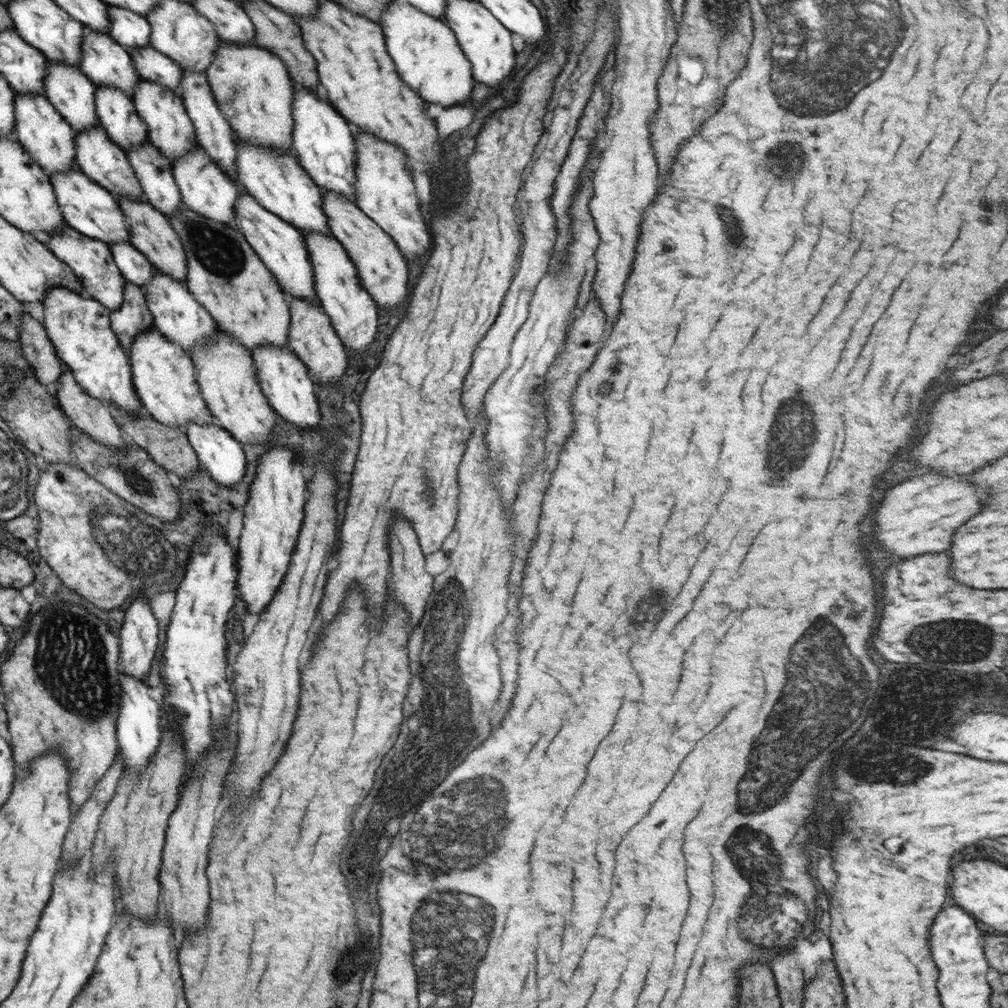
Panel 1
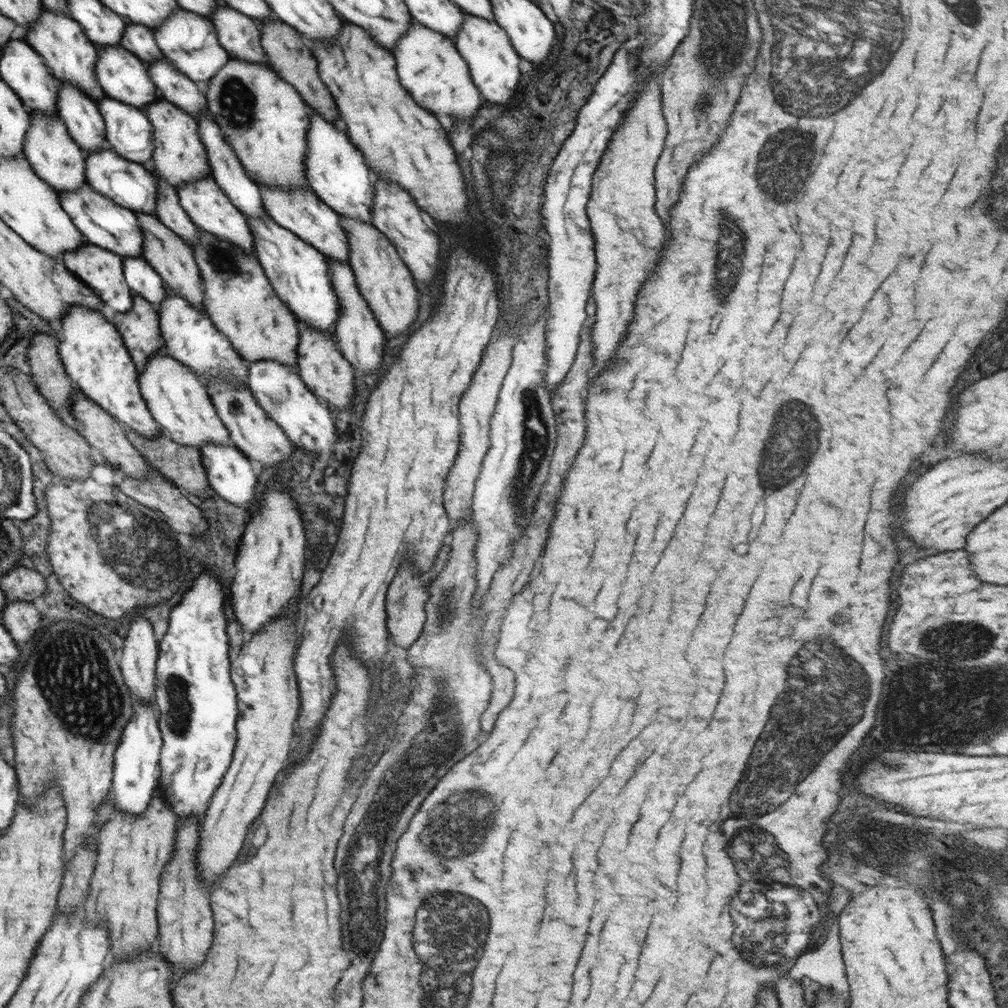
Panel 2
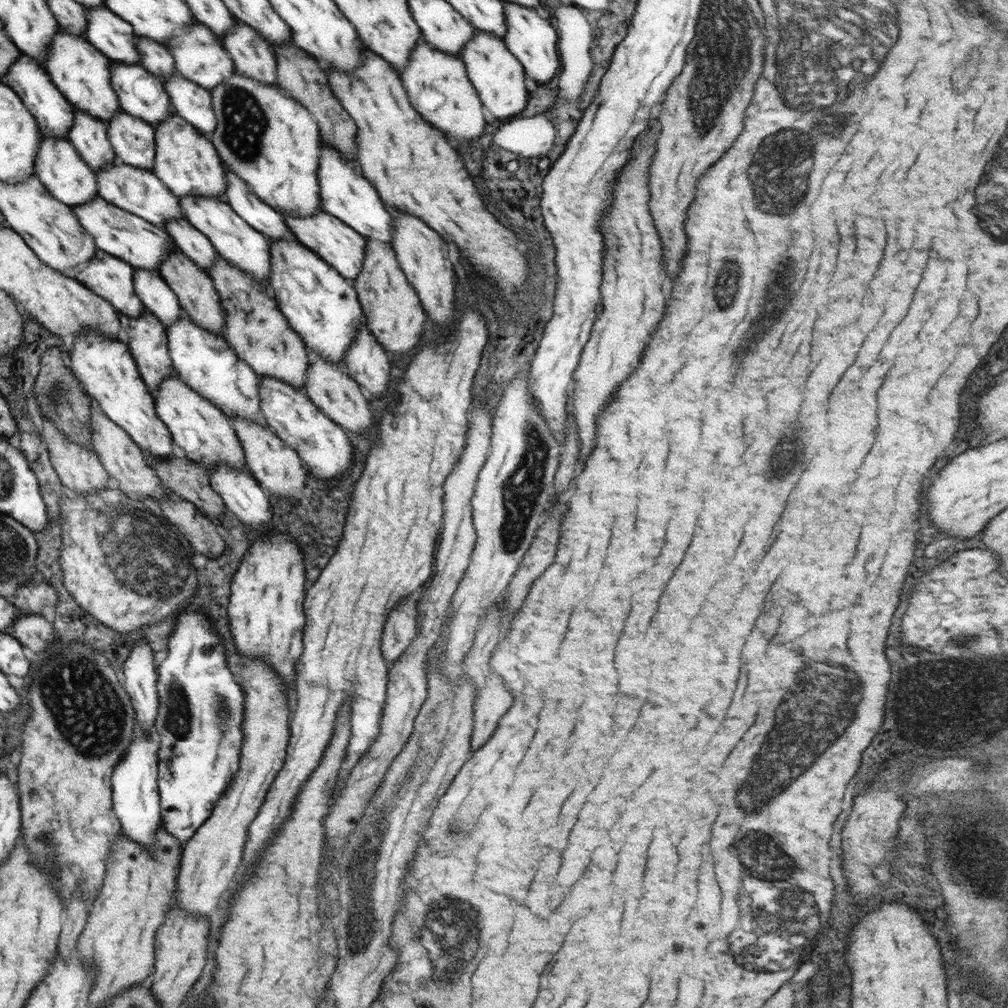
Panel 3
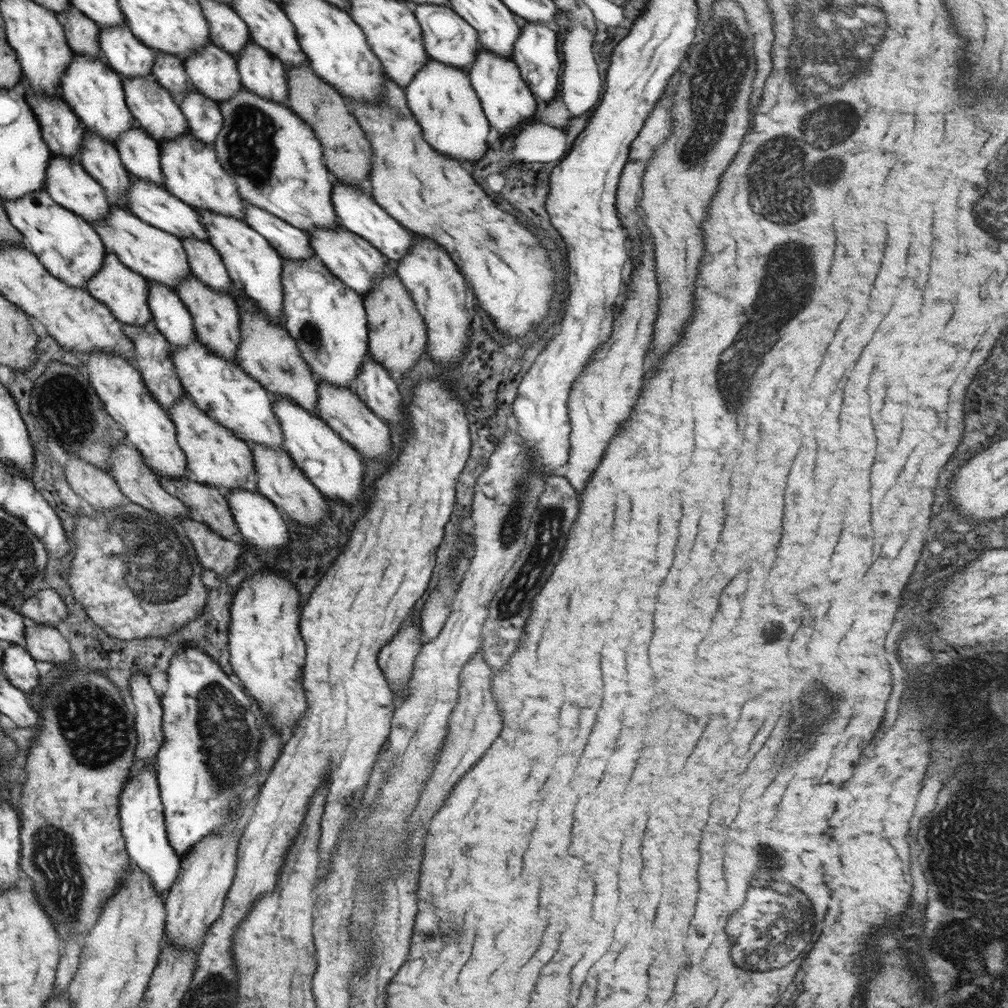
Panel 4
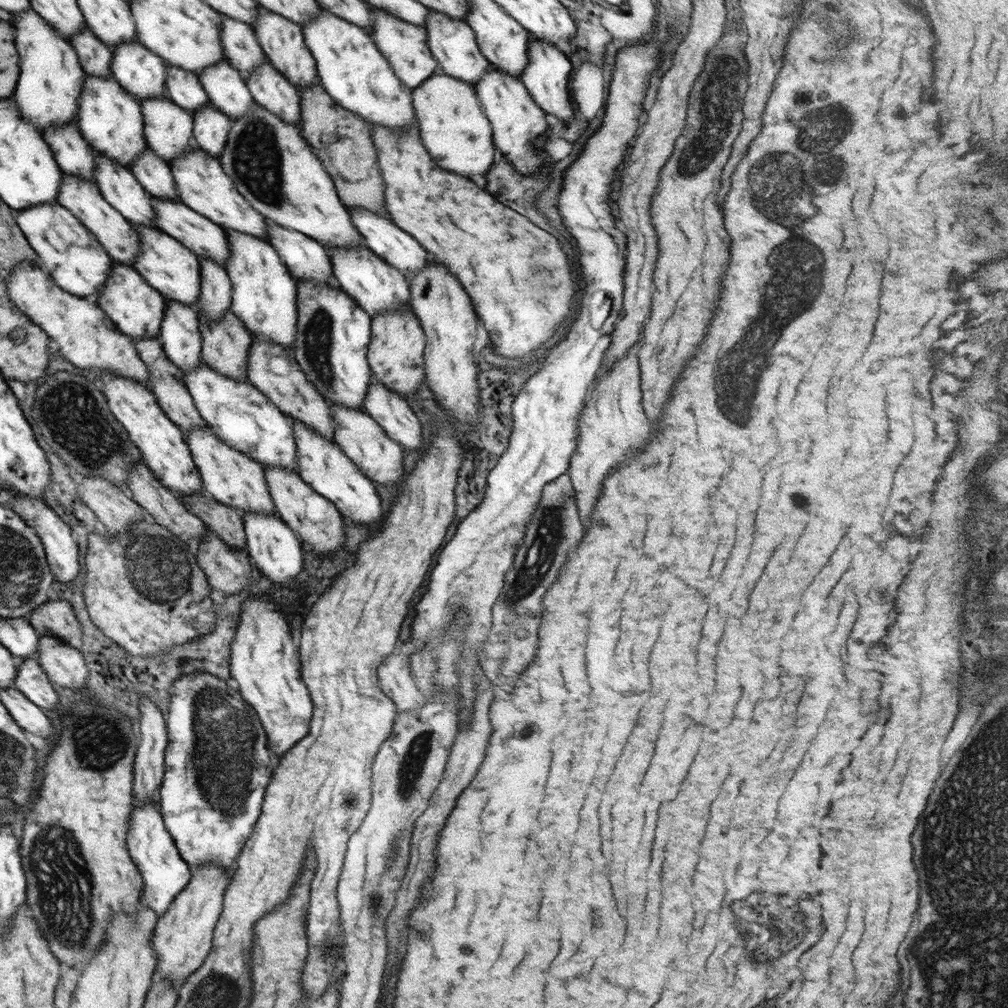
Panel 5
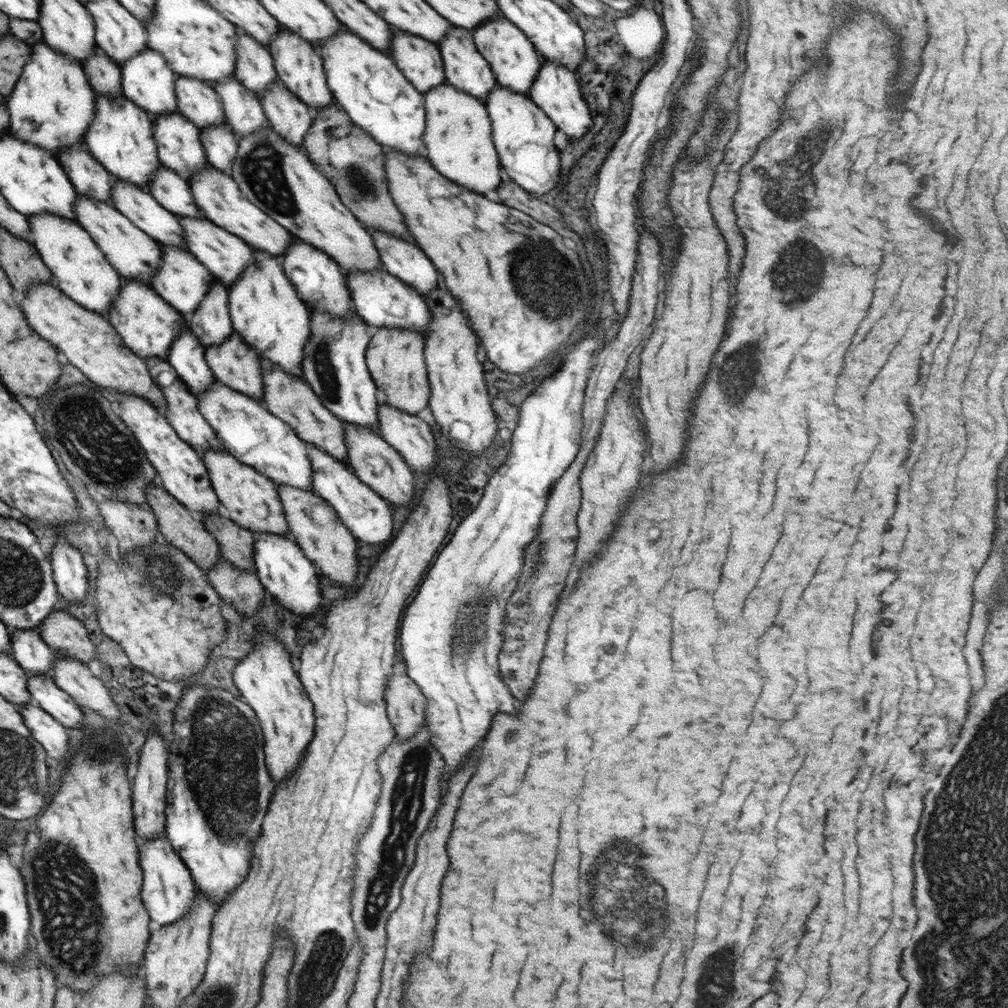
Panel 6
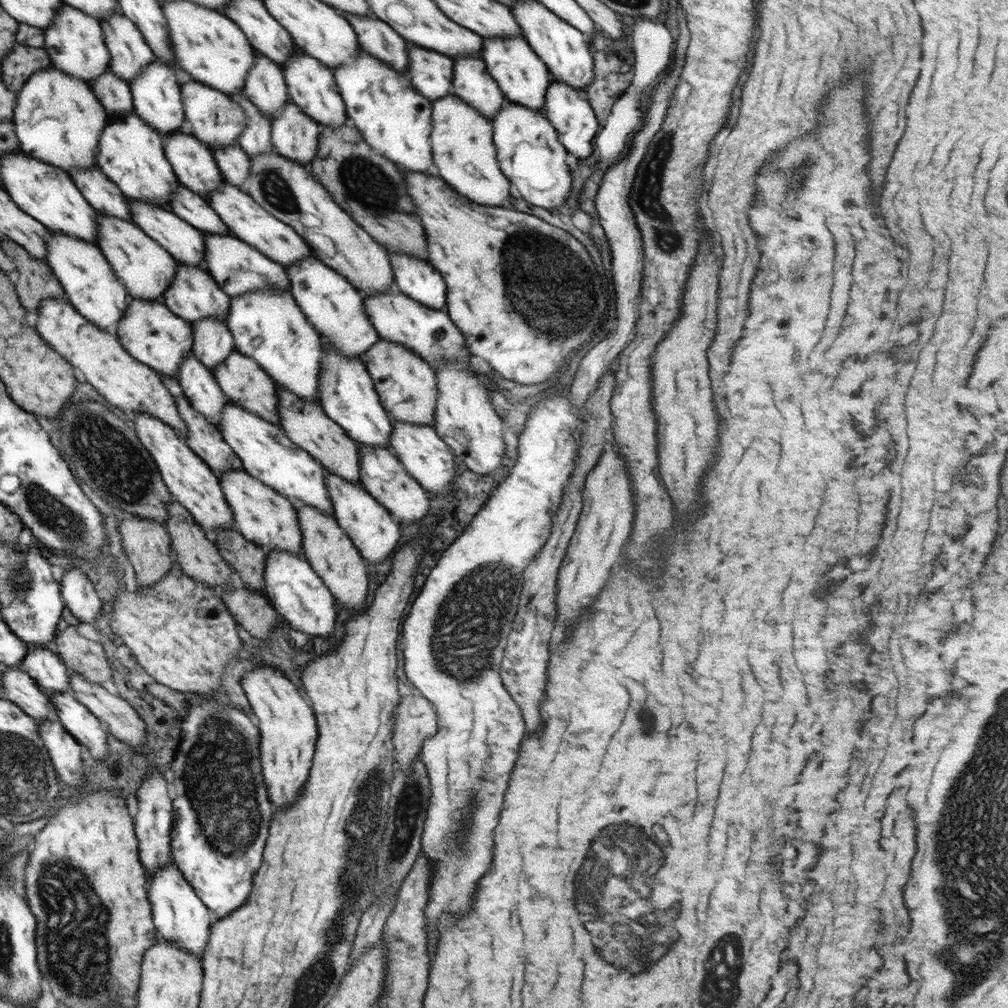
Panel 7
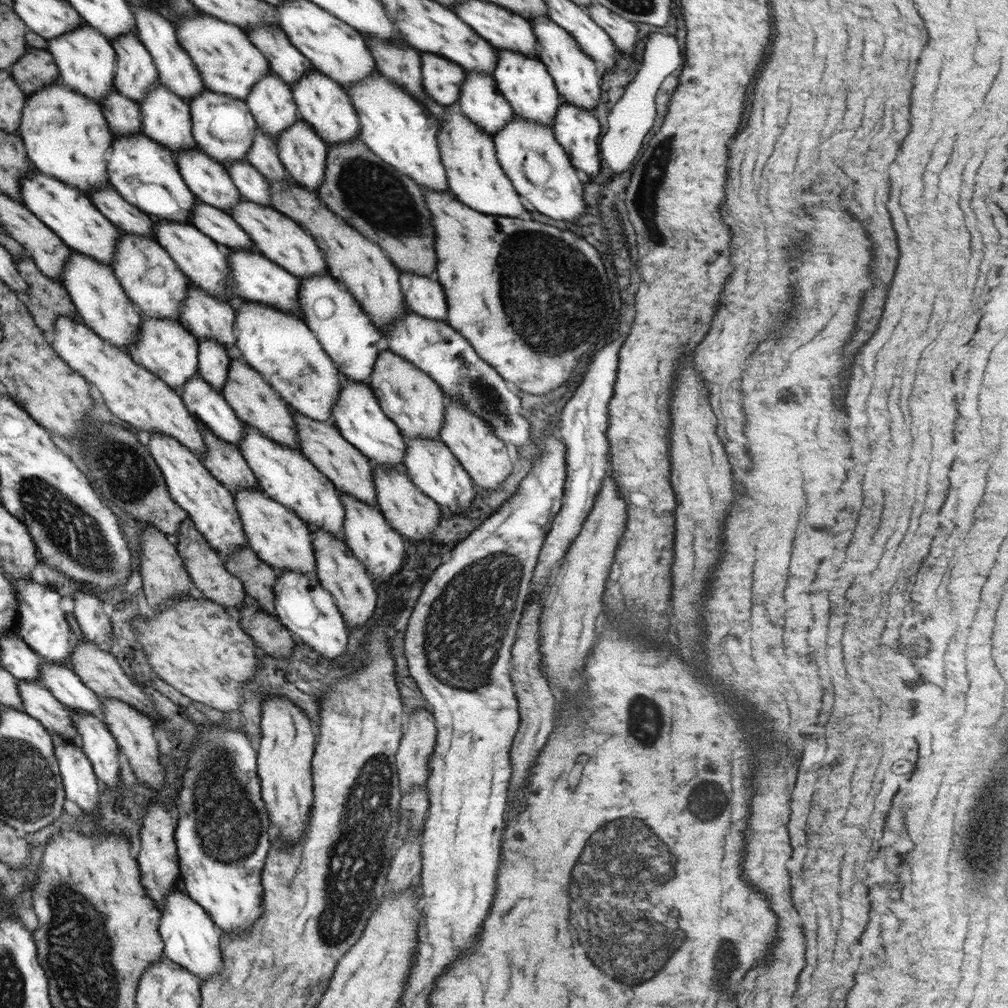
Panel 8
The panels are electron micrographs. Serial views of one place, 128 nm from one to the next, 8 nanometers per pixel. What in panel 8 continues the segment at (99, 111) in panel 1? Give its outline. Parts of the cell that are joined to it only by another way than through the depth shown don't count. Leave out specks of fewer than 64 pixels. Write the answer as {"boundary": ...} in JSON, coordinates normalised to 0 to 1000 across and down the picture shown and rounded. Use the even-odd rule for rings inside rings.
{"boundary":[[[195,198],[194,202],[198,204],[198,212],[190,210],[188,222],[213,237],[222,248],[256,249],[248,237],[248,233],[238,226],[230,213],[212,206],[212,204],[200,202],[198,198]]]}

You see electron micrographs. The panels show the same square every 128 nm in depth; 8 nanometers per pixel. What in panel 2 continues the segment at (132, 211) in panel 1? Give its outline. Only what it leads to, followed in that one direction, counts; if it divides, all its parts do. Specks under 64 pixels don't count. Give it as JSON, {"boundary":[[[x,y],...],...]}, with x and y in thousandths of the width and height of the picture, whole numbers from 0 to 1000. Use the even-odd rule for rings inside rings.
{"boundary":[[[133,210],[141,229],[143,229],[143,256],[153,268],[161,275],[164,283],[181,296],[185,296],[190,304],[198,310],[204,311],[202,305],[202,287],[200,287],[200,273],[192,257],[190,246],[174,229],[169,228],[160,217],[152,212]]]}

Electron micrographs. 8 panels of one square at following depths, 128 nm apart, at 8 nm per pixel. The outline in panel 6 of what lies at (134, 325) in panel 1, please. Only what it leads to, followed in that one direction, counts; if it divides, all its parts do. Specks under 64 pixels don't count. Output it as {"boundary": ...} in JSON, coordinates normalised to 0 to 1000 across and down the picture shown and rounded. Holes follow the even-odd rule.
{"boundary":[[[147,355],[145,359],[148,361],[151,375],[153,375],[155,381],[161,379],[159,373],[165,373],[167,375],[167,377],[163,377],[167,381],[163,381],[161,385],[164,395],[166,395],[164,411],[167,420],[173,425],[176,432],[198,450],[202,446],[223,446],[222,441],[218,439],[212,427],[204,418],[204,415],[201,415],[198,408],[196,408],[195,393],[186,387],[186,384],[179,378],[179,374],[176,373],[174,366],[165,357],[159,357],[157,355]],[[169,379],[172,379],[172,381],[169,381]]]}

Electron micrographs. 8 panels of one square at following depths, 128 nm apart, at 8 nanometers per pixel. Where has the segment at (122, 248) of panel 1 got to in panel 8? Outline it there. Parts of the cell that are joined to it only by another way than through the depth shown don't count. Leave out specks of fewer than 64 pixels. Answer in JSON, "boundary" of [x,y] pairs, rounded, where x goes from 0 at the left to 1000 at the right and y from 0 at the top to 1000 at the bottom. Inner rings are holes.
{"boundary":[[[198,371],[183,382],[182,399],[192,415],[220,437],[237,443],[243,423],[219,389],[212,388]]]}

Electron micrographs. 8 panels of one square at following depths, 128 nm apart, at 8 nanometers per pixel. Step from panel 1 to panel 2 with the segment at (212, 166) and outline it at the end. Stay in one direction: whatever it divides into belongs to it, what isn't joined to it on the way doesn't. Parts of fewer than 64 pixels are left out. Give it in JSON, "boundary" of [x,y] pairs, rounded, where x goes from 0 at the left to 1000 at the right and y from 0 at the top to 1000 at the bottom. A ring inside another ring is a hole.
{"boundary":[[[204,175],[200,179],[179,185],[177,192],[179,204],[183,206],[183,210],[189,216],[189,220],[193,221],[198,228],[208,230],[218,238],[236,244],[238,248],[242,248],[242,252],[253,252],[253,236],[250,233],[249,224],[246,223],[245,214],[228,200],[228,196],[222,192],[221,187],[210,175]]]}

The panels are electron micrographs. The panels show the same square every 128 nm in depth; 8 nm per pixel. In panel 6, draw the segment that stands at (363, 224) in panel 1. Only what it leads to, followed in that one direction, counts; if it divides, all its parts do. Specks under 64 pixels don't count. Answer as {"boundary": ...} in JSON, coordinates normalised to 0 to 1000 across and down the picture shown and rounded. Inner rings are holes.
{"boundary":[[[375,325],[369,327],[362,349],[362,359],[374,387],[381,389],[382,401],[414,413],[426,403],[428,384],[421,354],[422,335],[415,329],[399,325]]]}

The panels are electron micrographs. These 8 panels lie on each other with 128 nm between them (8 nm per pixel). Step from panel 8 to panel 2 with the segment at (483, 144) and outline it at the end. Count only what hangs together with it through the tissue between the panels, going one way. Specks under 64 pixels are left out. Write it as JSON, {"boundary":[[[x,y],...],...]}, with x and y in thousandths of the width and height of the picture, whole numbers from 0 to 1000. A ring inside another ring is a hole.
{"boundary":[[[410,20],[403,34],[393,42],[393,48],[388,52],[393,61],[396,80],[415,105],[430,114],[446,115],[452,121],[470,119],[474,107],[478,105],[478,99],[474,86],[465,75],[464,63],[456,56],[450,40]]]}

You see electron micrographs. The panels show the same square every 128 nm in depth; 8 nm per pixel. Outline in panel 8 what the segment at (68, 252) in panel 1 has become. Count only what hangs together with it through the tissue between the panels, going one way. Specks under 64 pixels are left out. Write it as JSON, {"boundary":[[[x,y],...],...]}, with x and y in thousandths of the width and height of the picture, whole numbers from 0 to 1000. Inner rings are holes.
{"boundary":[[[142,313],[142,319],[139,319],[139,339],[127,343],[125,348],[138,363],[157,372],[167,384],[177,385],[188,375],[198,371],[199,349],[196,347],[196,343],[197,339],[194,333],[187,329],[178,318],[155,317],[149,313]]]}

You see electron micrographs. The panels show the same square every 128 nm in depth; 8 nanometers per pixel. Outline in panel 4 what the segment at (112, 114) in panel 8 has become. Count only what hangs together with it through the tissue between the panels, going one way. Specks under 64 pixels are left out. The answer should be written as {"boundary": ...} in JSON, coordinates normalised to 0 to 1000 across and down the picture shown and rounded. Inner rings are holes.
{"boundary":[[[71,3],[69,7],[61,18],[63,28],[65,30],[66,42],[74,54],[98,58],[101,56],[97,40],[99,28],[79,10],[73,8]]]}

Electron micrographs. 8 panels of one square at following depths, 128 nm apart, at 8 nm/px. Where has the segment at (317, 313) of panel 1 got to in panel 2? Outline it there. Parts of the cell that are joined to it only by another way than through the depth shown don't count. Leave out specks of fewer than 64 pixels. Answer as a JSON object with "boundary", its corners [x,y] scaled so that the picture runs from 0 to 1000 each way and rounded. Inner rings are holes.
{"boundary":[[[298,322],[298,341],[296,341],[295,367],[302,379],[302,382],[312,391],[318,399],[324,403],[343,403],[352,395],[352,373],[353,368],[339,354],[332,333],[315,329],[308,323]]]}

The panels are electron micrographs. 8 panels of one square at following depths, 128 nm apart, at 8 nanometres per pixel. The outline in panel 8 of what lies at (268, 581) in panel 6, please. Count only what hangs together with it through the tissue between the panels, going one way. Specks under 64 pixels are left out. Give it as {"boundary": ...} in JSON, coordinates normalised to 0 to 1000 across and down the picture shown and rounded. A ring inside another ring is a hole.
{"boundary":[[[290,565],[276,569],[272,579],[272,601],[277,616],[297,637],[303,638],[326,655],[341,651],[346,623],[329,589],[318,580],[313,570],[304,571]]]}

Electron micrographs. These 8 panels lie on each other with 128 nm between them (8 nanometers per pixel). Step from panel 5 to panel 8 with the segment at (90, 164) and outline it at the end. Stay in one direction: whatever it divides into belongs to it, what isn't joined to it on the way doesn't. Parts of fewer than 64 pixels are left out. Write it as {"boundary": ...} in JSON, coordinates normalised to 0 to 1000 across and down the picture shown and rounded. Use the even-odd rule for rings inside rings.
{"boundary":[[[108,182],[99,188],[87,190],[87,195],[98,208],[110,217],[116,226],[125,228],[127,232],[145,234],[153,237],[153,219],[148,212],[142,211],[138,206],[125,200],[117,189]]]}

